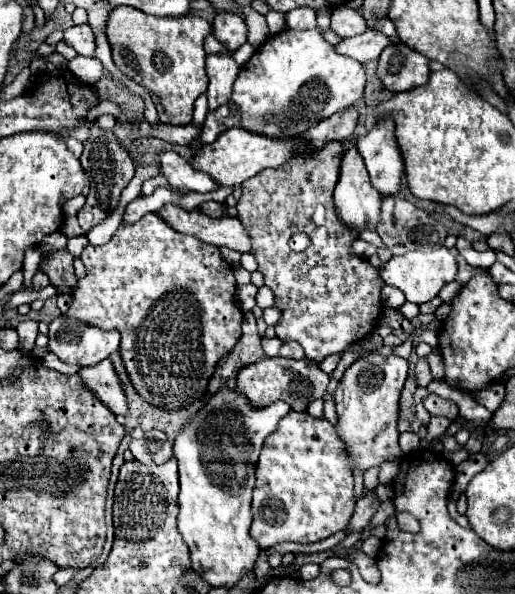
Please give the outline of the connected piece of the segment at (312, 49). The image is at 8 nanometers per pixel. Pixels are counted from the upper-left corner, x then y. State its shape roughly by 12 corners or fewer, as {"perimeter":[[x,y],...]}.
{"perimeter":[[282,30],[242,66],[238,128],[296,138],[364,92],[320,30]]}

